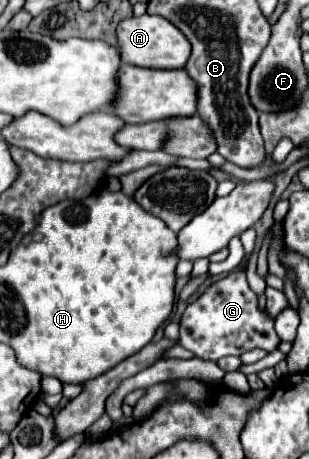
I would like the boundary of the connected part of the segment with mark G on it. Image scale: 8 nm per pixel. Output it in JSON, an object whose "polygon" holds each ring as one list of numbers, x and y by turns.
{"polygon":[[233,270,207,286,199,298,187,306,181,318,179,344,203,360,217,362,223,356,241,356,245,350,253,350,253,346,273,352,279,342,281,338,277,338,273,318,257,308,257,294,249,288,247,276,241,270]]}

